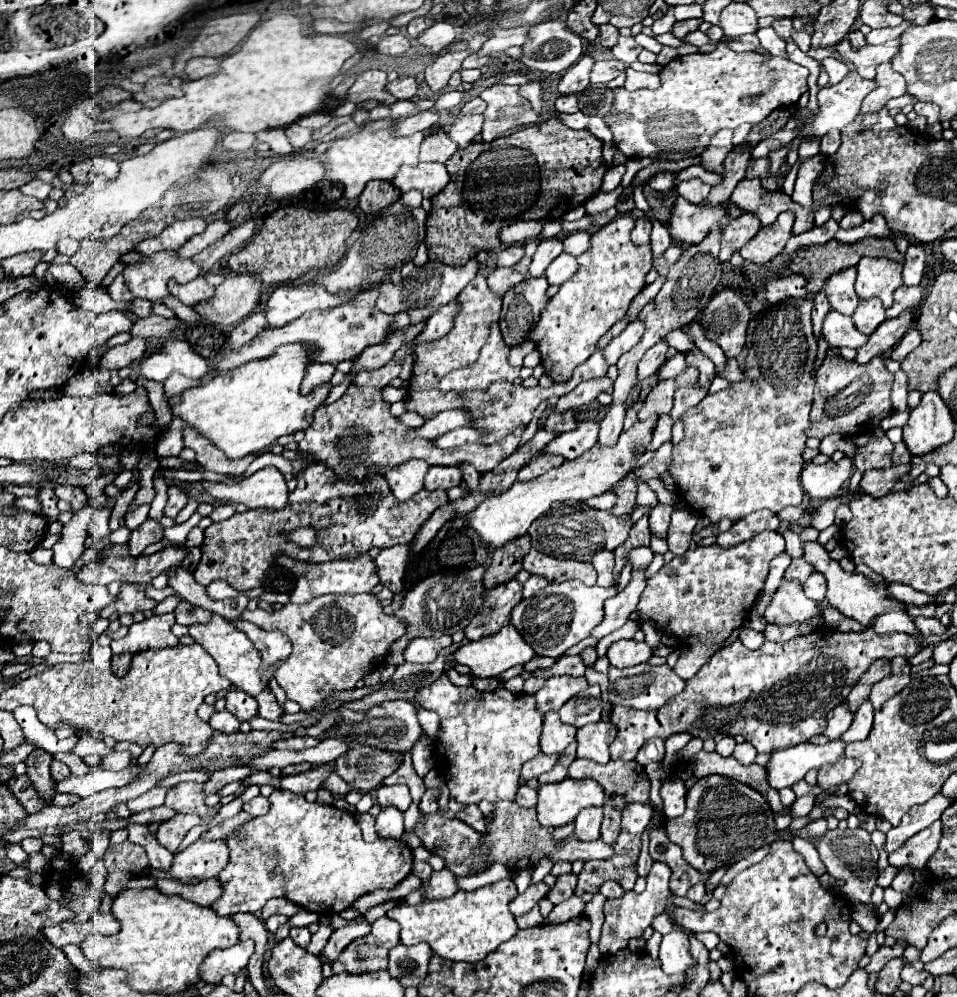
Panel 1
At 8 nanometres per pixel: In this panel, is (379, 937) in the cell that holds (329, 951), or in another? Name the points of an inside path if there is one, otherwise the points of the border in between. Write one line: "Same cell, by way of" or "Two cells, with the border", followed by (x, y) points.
Two cells, with the border (331, 963), (334, 962), (337, 955), (350, 942), (353, 942), (356, 938), (367, 936), (371, 932), (372, 924)

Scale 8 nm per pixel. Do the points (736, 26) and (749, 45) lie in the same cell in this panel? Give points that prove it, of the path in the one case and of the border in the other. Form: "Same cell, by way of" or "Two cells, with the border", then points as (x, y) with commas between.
Two cells, with the border (724, 37), (726, 37), (729, 41), (740, 41), (740, 38), (744, 37), (745, 35), (755, 35)

